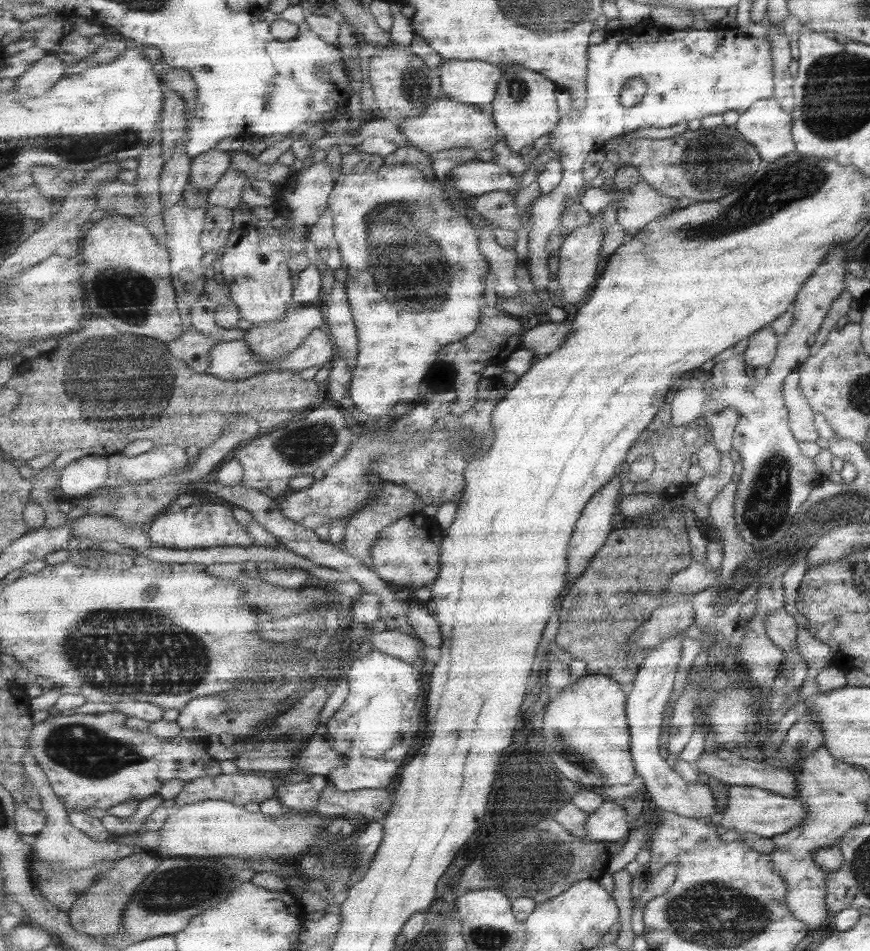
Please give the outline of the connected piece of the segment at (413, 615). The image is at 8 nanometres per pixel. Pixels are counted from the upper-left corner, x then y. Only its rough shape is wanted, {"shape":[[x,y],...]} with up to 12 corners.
{"shape":[[409,598],[409,622],[419,640],[441,648],[441,624],[425,602]]}

